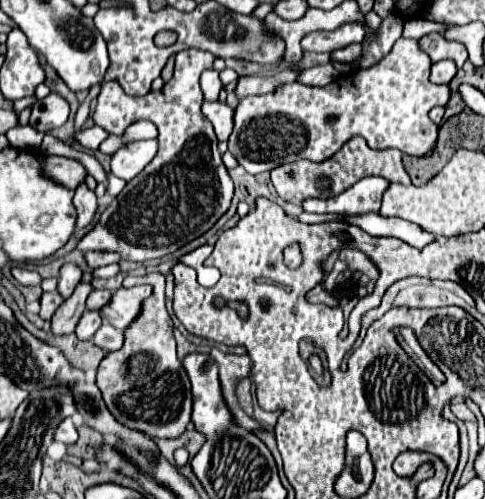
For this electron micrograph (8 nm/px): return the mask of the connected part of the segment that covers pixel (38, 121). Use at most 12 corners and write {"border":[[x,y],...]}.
{"border":[[50,92],[34,102],[30,126],[40,132],[62,126],[68,102]]}

